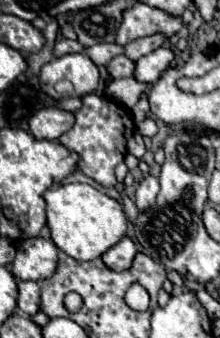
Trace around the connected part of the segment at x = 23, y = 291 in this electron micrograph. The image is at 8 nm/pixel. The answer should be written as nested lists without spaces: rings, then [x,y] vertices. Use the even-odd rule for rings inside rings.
[[[18,282],[18,308],[34,316],[40,312],[40,284],[38,282]]]

